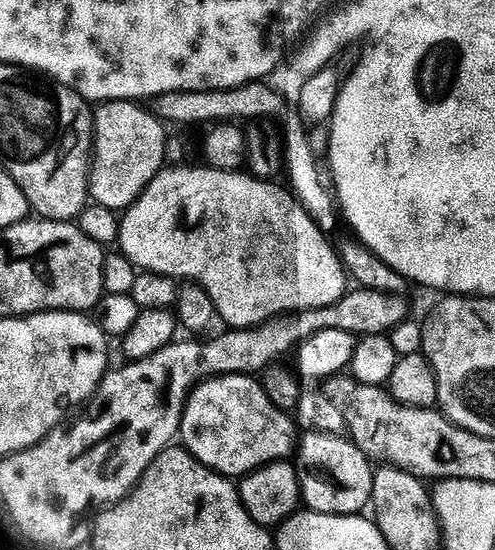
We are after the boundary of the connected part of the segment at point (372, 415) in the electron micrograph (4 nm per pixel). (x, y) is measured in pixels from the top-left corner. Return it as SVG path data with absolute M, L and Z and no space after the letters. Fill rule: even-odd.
M362 387L358 391L359 404L354 409L357 415L352 413L347 416L348 433L355 446L371 460L392 464L411 475L418 476L418 467L414 467L410 459L438 459L438 455L434 455L434 439L438 439L438 443L446 443L446 439L442 439L442 435L434 435L434 431L457 431L459 428L434 409L418 412L407 406L394 407L385 390ZM392 407L394 415L389 415Z

